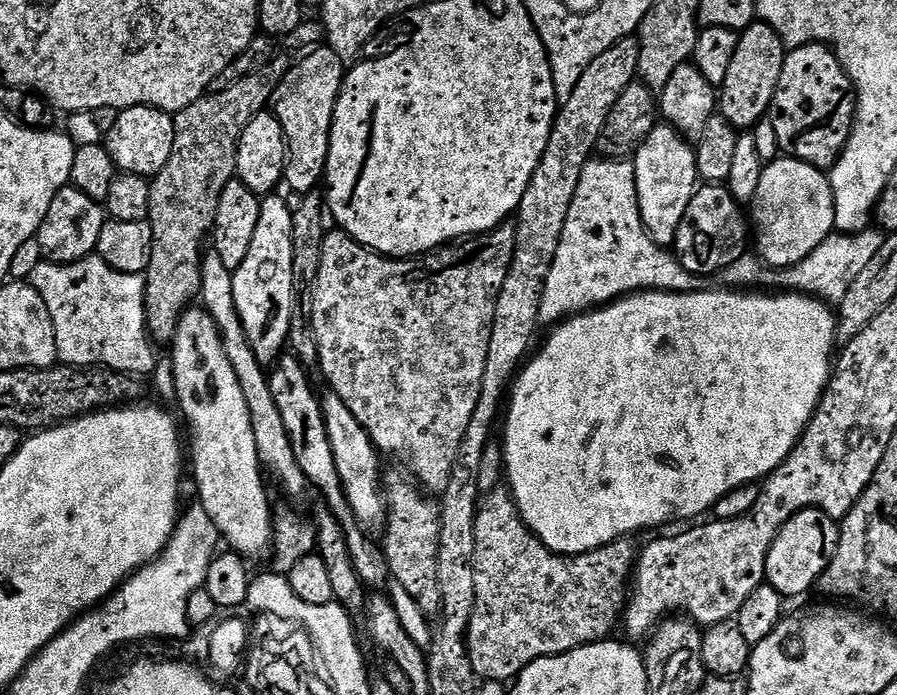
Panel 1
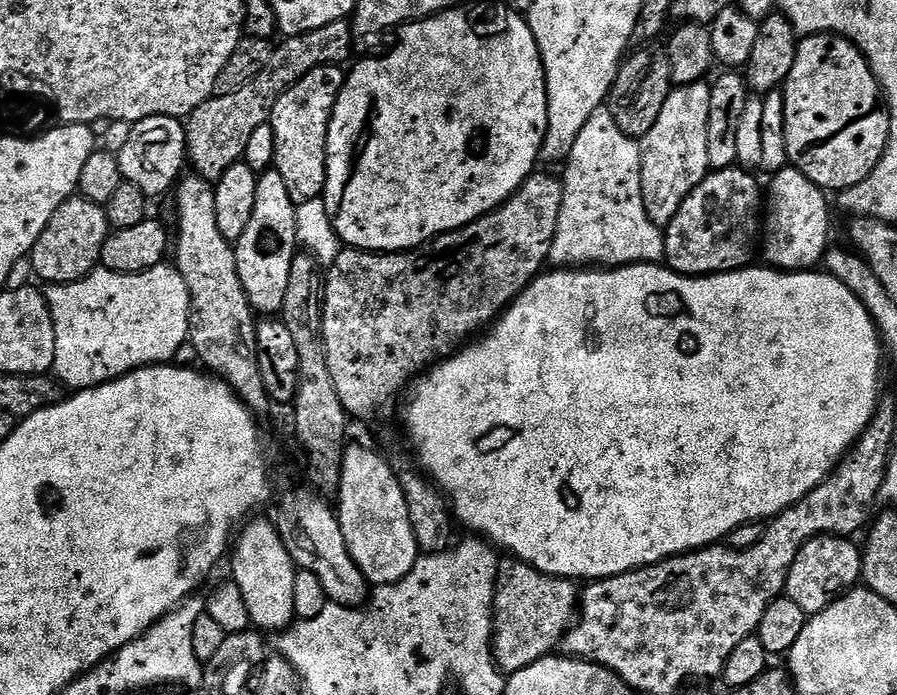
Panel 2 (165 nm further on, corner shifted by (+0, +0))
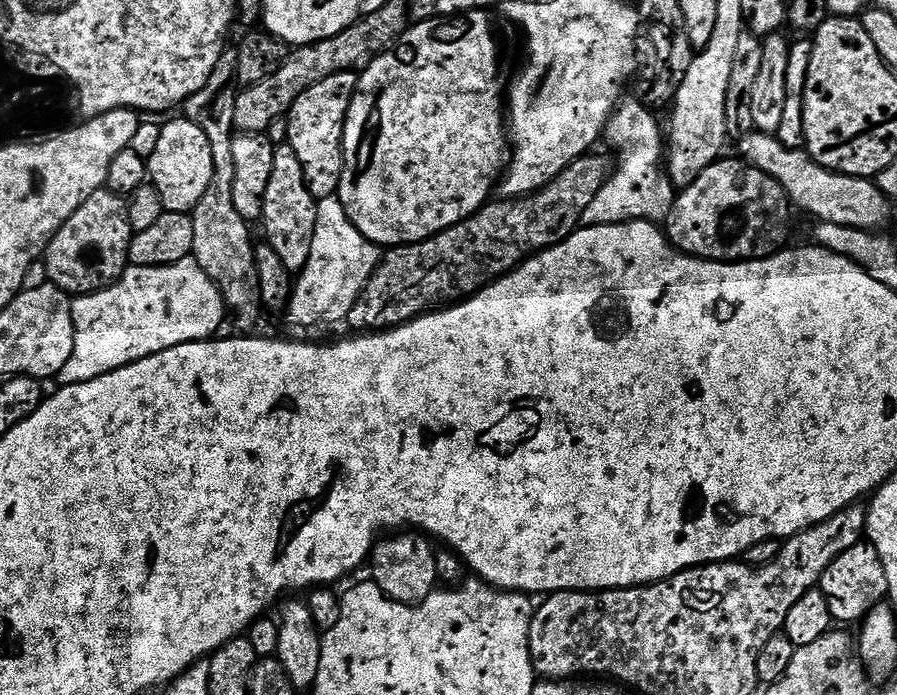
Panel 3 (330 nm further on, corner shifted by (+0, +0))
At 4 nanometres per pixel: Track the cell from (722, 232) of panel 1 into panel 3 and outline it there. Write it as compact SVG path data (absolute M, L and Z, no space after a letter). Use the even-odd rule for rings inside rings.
M724 158L711 164L689 188L677 195L680 197L668 216L666 227L673 249L697 260L739 264L745 260L765 260L787 245L784 243L788 240L790 204L780 185L767 173L739 163ZM738 226L744 226L740 238Z

